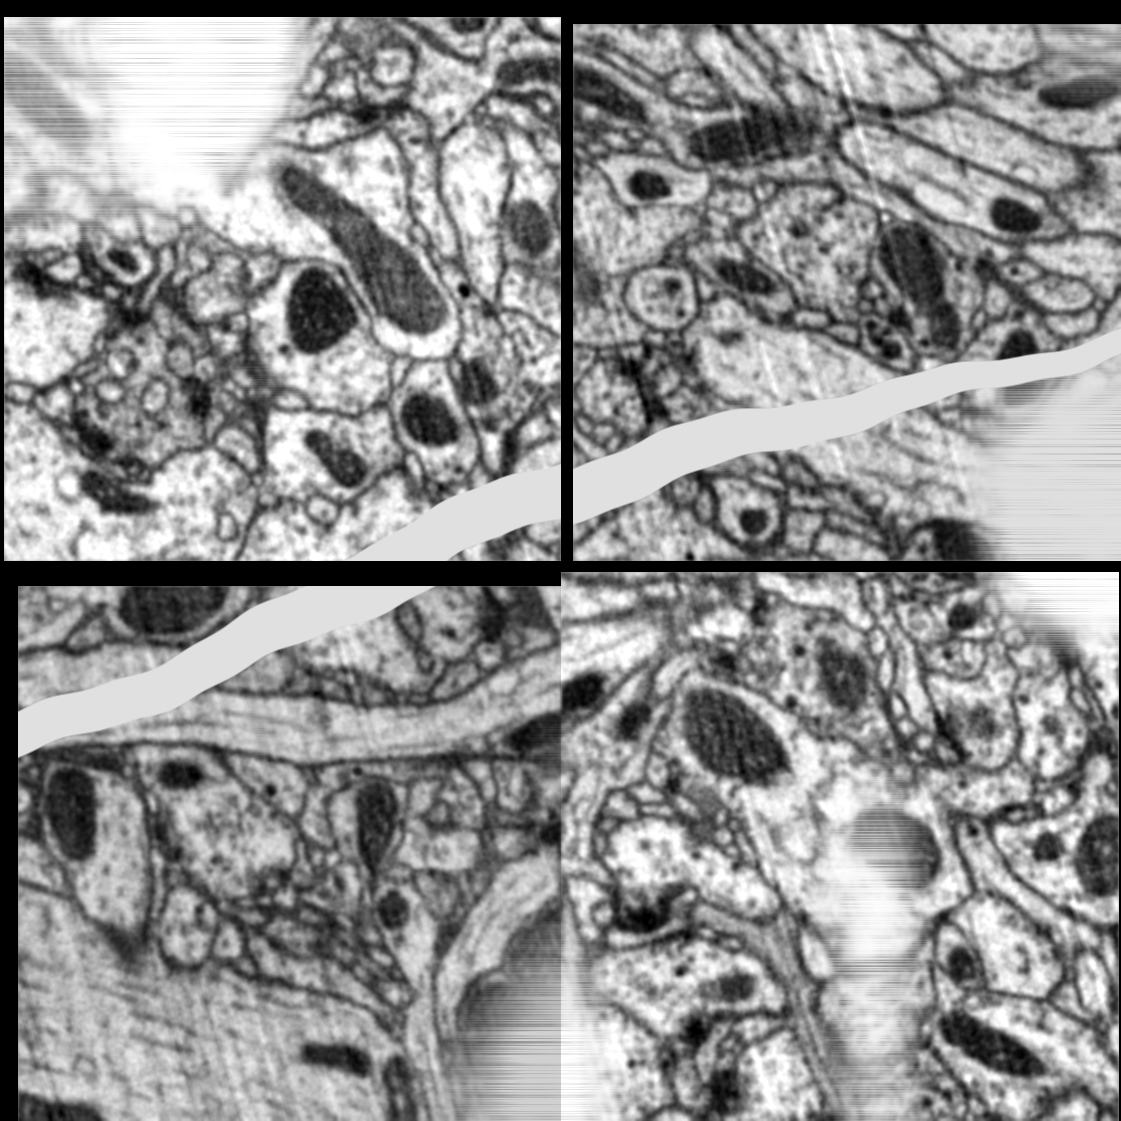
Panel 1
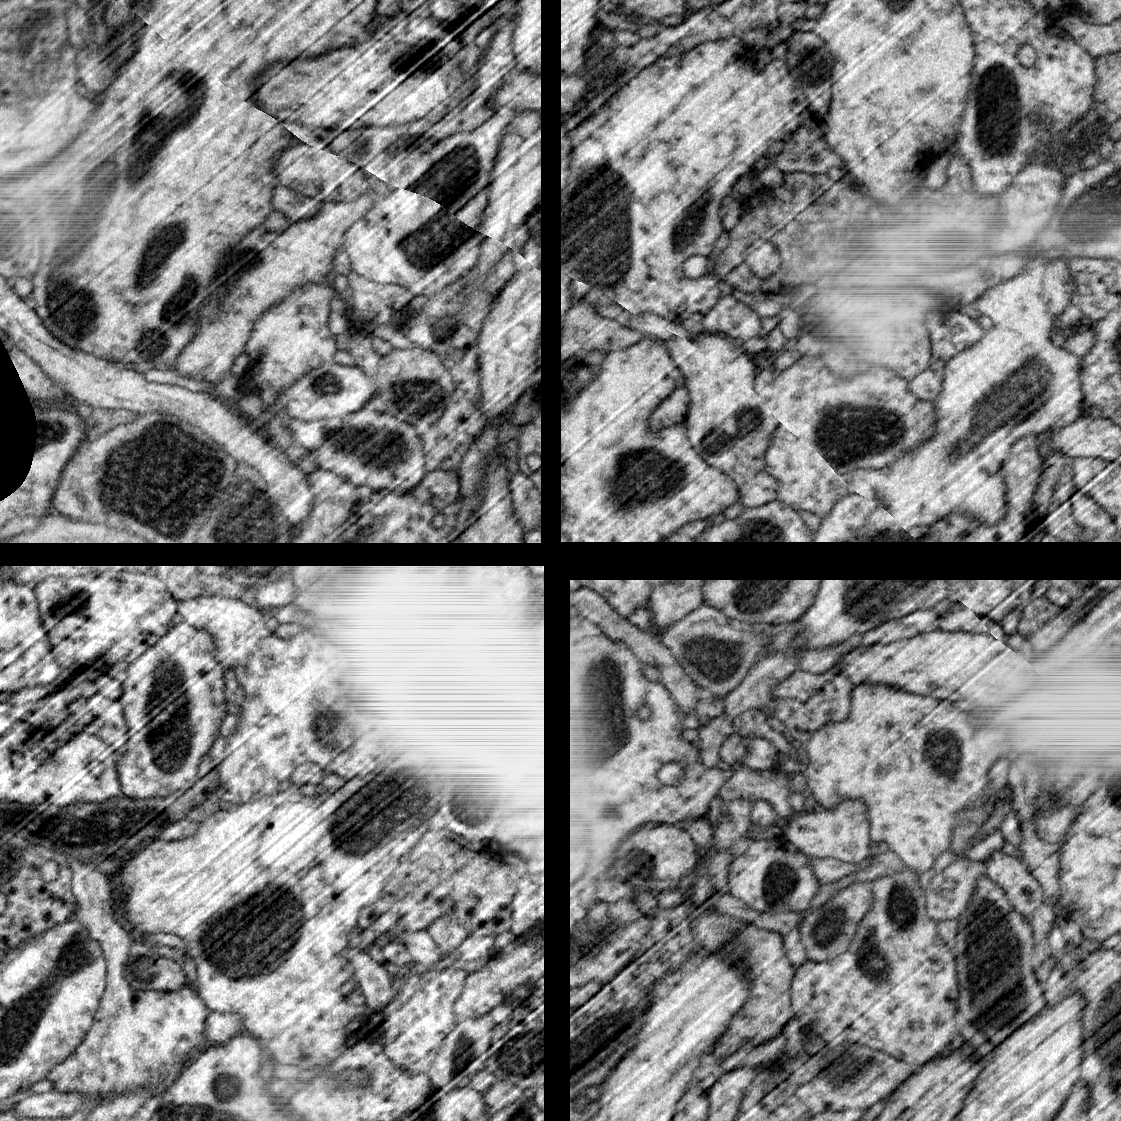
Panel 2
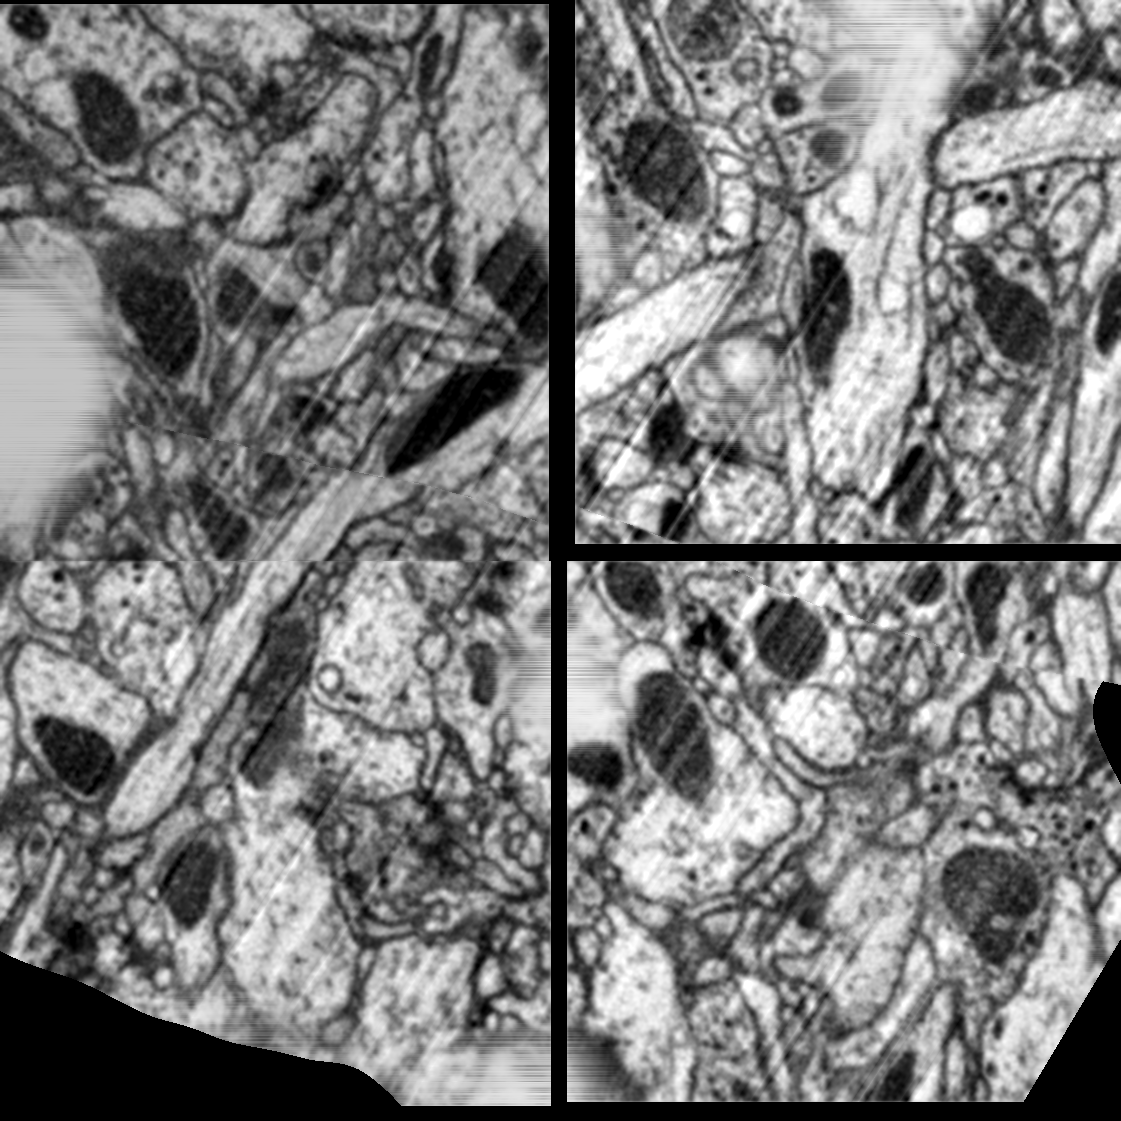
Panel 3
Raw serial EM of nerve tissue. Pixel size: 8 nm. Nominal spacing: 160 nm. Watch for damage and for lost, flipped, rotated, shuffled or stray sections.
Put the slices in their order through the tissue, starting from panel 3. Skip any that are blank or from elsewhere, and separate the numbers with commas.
3, 1, 2

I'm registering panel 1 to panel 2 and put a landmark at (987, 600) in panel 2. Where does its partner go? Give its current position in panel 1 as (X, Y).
(430, 161)

